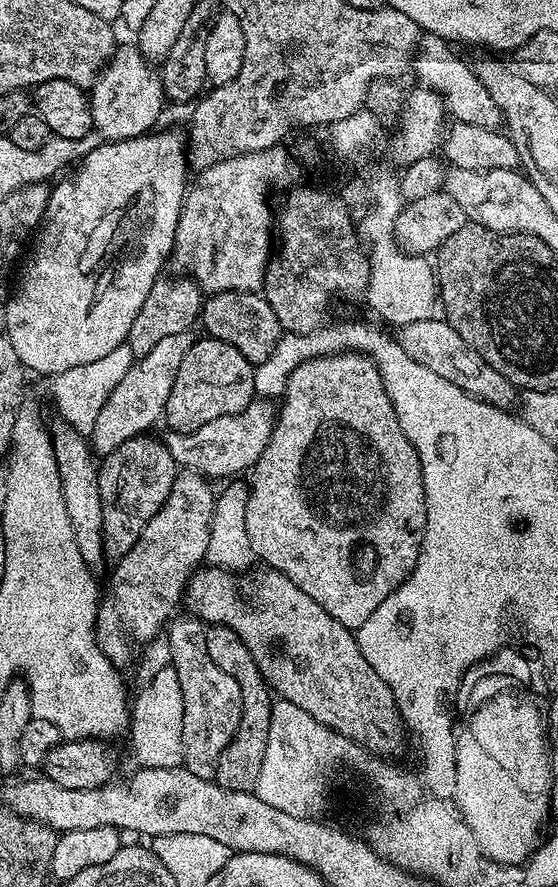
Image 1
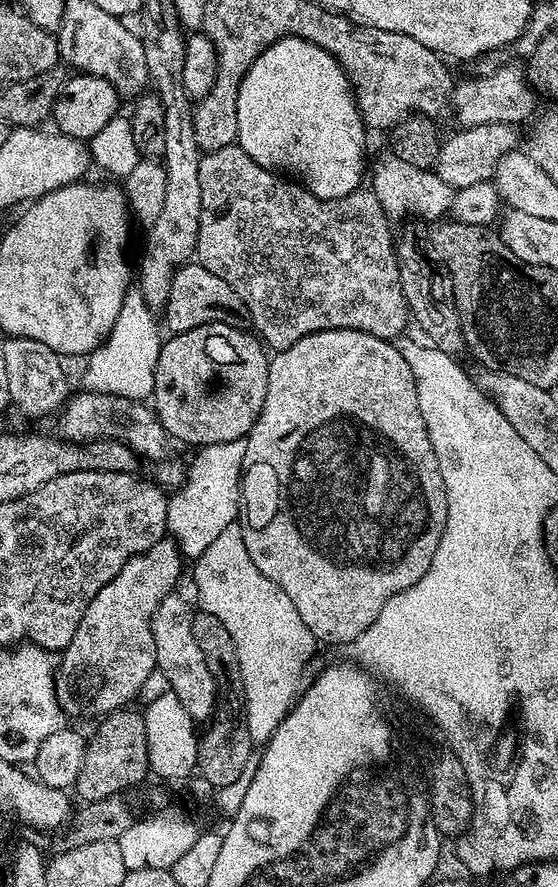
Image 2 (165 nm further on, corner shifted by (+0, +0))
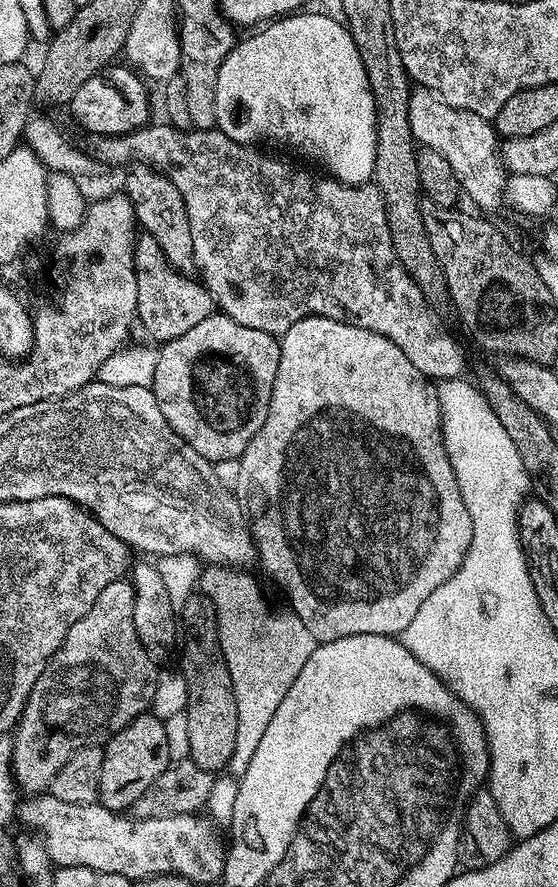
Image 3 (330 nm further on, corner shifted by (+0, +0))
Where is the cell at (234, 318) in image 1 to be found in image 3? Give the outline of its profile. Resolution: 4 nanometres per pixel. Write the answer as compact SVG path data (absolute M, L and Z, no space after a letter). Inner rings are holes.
M141 231L134 246L134 278L138 284L136 320L144 327L144 332L152 342L163 342L186 334L198 322L213 315L214 301L208 289L197 279L181 274L168 263L158 242L146 231Z

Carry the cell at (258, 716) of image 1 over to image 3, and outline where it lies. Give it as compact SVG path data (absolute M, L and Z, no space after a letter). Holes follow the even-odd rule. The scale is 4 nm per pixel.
M203 594L186 598L185 605L178 611L178 649L180 665L178 671L185 678L188 701L184 708L186 716L189 754L202 770L213 774L227 769L230 754L234 752L234 734L238 728L238 714L232 693L230 672L220 649L220 635L216 629L214 602Z

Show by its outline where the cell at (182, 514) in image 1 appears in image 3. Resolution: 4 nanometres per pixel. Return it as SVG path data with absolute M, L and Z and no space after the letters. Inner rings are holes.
M124 578L110 582L110 586L106 586L106 590L102 590L102 594L98 594L98 602L94 602L94 606L90 606L90 610L86 610L86 614L82 618L78 618L78 622L74 622L74 626L70 626L70 634L66 634L62 646L50 658L46 670L42 670L38 682L34 682L34 690L30 690L28 701L24 703L20 719L16 721L15 729L10 736L12 741L12 775L18 786L20 783L20 788L24 791L24 794L43 793L51 785L54 774L62 768L75 752L83 748L95 748L103 745L111 736L118 734L118 730L122 730L122 726L134 722L134 718L138 718L142 713L149 711L154 698L158 666L152 661L155 660L153 653L142 646L142 642L138 638L138 630L134 630L133 608L131 583Z

